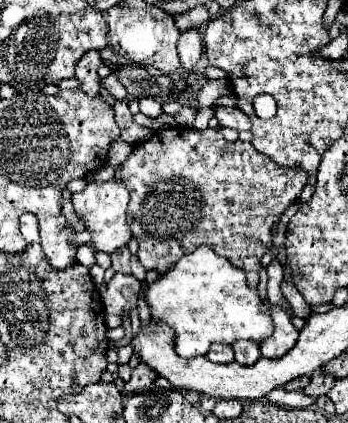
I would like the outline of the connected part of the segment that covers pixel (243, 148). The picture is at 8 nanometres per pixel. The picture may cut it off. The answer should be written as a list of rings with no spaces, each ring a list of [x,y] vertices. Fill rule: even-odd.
[[[179,125],[159,129],[149,137],[149,141],[135,145],[127,161],[115,169],[113,179],[123,181],[129,189],[131,201],[127,217],[133,237],[139,241],[137,257],[145,269],[165,273],[187,251],[193,251],[199,245],[209,245],[217,255],[229,259],[235,267],[245,271],[249,287],[257,287],[261,257],[273,245],[273,223],[299,197],[307,183],[307,173],[303,169],[281,167],[273,163],[251,143],[225,141],[219,129],[209,127],[205,131],[195,131]]]

